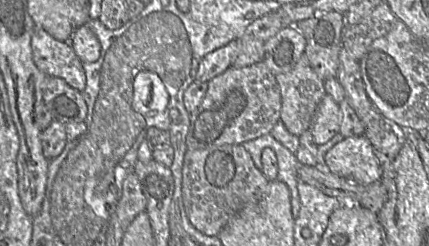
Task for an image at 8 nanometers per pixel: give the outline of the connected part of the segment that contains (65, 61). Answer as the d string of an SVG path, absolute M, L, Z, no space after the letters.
M35 26L31 49L35 65L46 76L60 78L80 92L84 90L86 75L83 63L69 42L56 40L44 29Z

